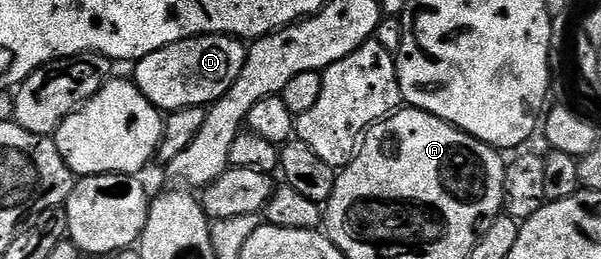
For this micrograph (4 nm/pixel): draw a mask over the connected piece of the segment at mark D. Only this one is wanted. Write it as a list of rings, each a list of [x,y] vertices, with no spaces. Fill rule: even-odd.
[[[202,34],[199,38],[185,38],[176,44],[168,44],[148,56],[139,58],[133,63],[132,81],[134,87],[143,94],[157,110],[173,112],[183,110],[189,106],[209,107],[232,88],[236,76],[240,76],[240,68],[244,68],[247,47],[237,38],[231,38],[228,34]]]

